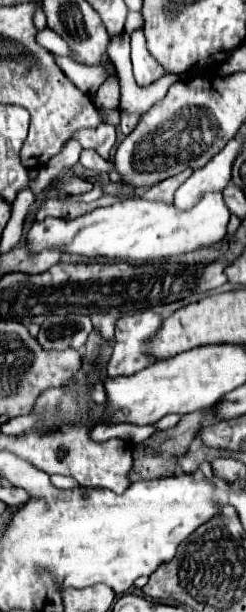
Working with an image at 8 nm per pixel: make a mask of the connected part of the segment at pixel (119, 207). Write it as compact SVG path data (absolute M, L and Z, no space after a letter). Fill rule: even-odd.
M206 193L200 205L192 211L176 211L172 205L152 203L134 197L118 201L110 207L98 207L76 219L46 217L44 221L36 221L26 235L26 247L34 255L44 249L58 247L60 253L80 255L88 261L108 259L124 261L130 265L142 265L188 253L202 245L212 245L224 239L228 219L230 211L222 199L222 193Z

